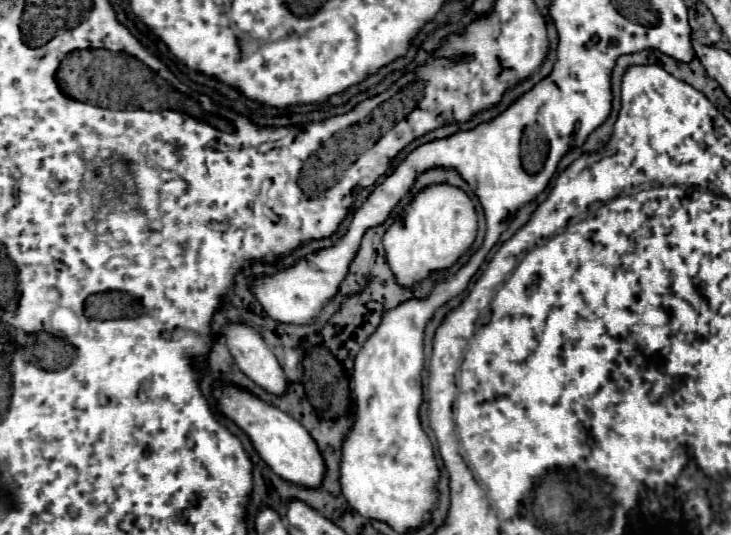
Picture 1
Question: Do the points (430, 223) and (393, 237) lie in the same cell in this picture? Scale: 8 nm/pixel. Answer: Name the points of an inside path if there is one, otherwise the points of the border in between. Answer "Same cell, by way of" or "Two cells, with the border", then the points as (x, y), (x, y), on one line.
Same cell, by way of (425, 240)

